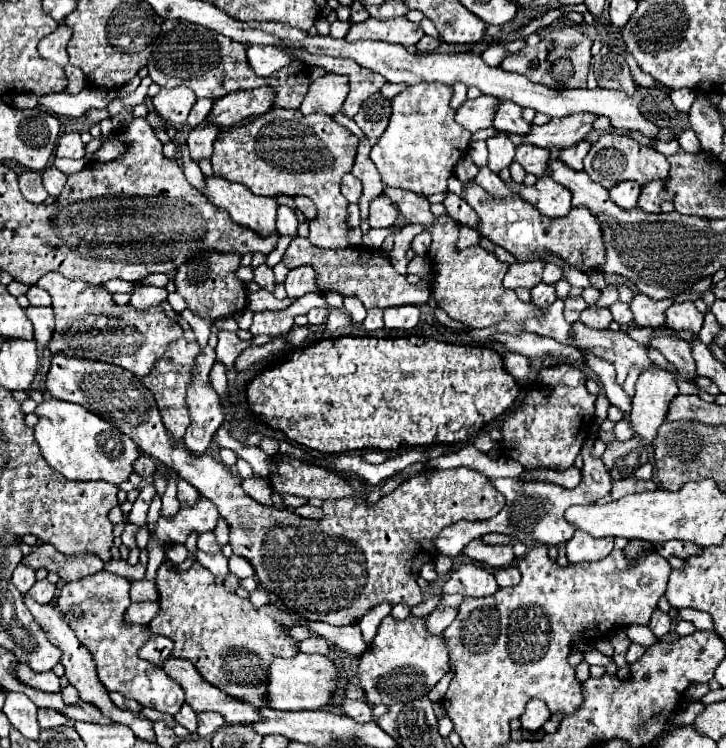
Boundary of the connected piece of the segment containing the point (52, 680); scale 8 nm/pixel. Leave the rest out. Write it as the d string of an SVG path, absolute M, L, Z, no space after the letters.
M22 662L18 664L18 668L14 668L14 672L18 672L18 680L22 680L22 684L34 690L60 692L60 678L54 672L34 672Z

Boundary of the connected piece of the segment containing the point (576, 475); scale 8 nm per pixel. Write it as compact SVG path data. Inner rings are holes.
M570 466L566 470L528 470L528 474L532 474L536 478L536 482L554 482L562 488L576 488L582 480L582 470L576 466Z

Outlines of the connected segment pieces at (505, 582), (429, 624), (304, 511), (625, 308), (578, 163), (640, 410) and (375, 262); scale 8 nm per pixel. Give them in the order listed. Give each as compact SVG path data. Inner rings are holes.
M512 564L512 566L508 566L508 568L496 570L496 572L494 572L494 576L496 576L496 582L498 582L498 586L500 586L500 588L516 586L516 584L520 582L520 572L518 572L518 568L516 568L514 564Z
M438 608L438 610L434 610L430 616L426 616L426 630L430 632L430 634L434 634L434 636L438 636L438 634L442 634L444 632L444 628L454 620L454 616L456 616L456 608Z
M312 504L300 506L300 508L296 508L294 512L296 512L298 516L302 516L302 518L316 518L316 520L322 518L322 508L316 508L316 506L312 506Z
M614 302L612 306L610 306L610 312L612 312L612 316L614 316L614 320L620 324L620 326L628 326L628 324L632 324L632 310L630 310L630 306L628 304L624 304L624 302Z
M582 140L582 142L574 144L572 148L560 150L560 152L558 152L558 160L562 160L568 168L574 168L576 172L580 172L580 170L582 170L582 160L584 160L584 156L588 154L588 150L590 150L590 144Z
M654 364L654 368L640 374L630 412L630 424L636 436L650 442L656 440L658 426L666 420L674 396L678 396L678 386L672 372Z
M292 238L288 250L284 252L282 262L294 270L300 266L310 264L318 276L318 292L338 292L342 296L356 296L366 308L390 308L390 306L404 306L404 304L426 304L430 298L430 284L420 280L418 284L408 284L404 276L400 276L388 258L380 256L378 252L366 252L364 248L342 248L342 250L328 250L316 248L308 242L308 238Z

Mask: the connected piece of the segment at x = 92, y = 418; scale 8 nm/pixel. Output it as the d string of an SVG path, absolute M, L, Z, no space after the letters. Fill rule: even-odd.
M44 398L34 412L38 416L34 436L40 444L42 456L68 480L106 480L118 486L134 472L132 464L140 454L138 446L94 412L54 398Z

